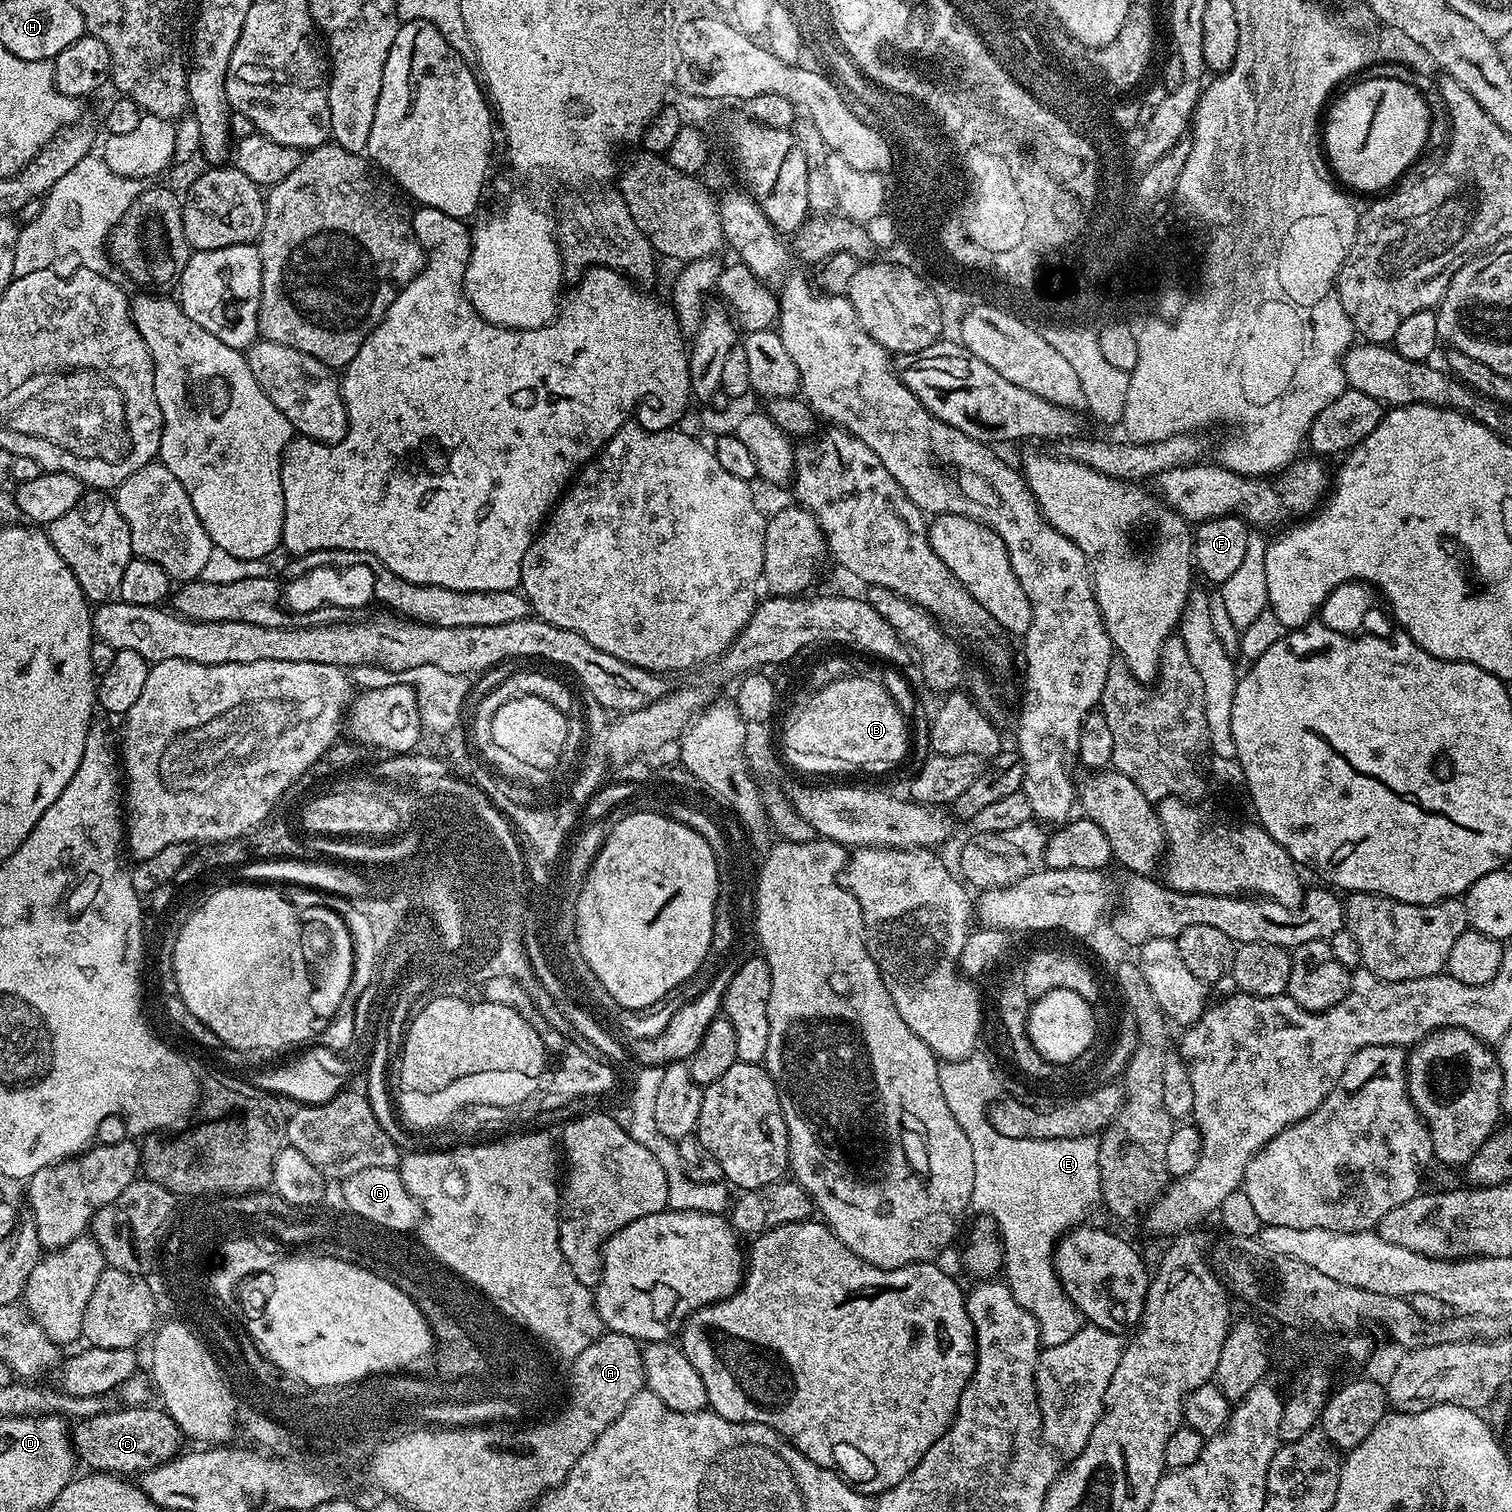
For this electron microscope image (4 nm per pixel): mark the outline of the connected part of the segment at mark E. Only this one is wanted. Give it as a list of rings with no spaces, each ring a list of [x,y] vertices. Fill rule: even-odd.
[[[991,1124],[989,1128],[967,1128],[966,1138],[970,1138],[970,1150],[974,1150],[974,1194],[971,1207],[980,1211],[979,1215],[990,1218],[1004,1246],[1002,1276],[1014,1294],[1018,1306],[1025,1308],[1040,1327],[1040,1342],[1044,1348],[1062,1346],[1069,1338],[1074,1338],[1082,1327],[1082,1317],[1062,1290],[1052,1255],[1056,1252],[1056,1242],[1065,1232],[1083,1225],[1095,1204],[1101,1203],[1100,1175],[1098,1174],[1099,1139],[1095,1135],[1061,1140],[1023,1140],[1006,1138],[998,1134]]]

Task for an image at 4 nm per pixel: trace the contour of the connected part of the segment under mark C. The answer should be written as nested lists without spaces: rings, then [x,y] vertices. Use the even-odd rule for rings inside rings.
[[[116,1406],[106,1414],[79,1421],[71,1429],[72,1446],[81,1465],[113,1474],[143,1474],[173,1460],[181,1451],[180,1427],[163,1407]]]

